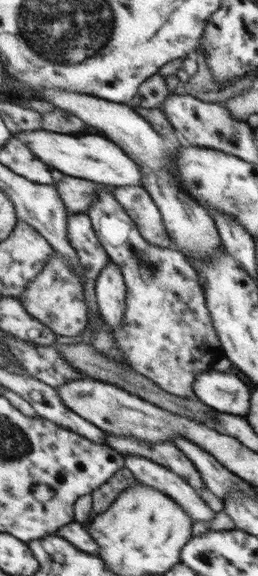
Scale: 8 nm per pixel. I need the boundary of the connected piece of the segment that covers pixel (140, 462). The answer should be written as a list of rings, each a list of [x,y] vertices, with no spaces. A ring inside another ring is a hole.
[[[131,453],[126,454],[125,457],[126,465],[124,467],[129,468],[137,480],[170,496],[173,501],[182,506],[189,517],[195,521],[203,521],[205,526],[209,526],[215,512],[205,505],[194,489],[180,476],[143,456]]]

